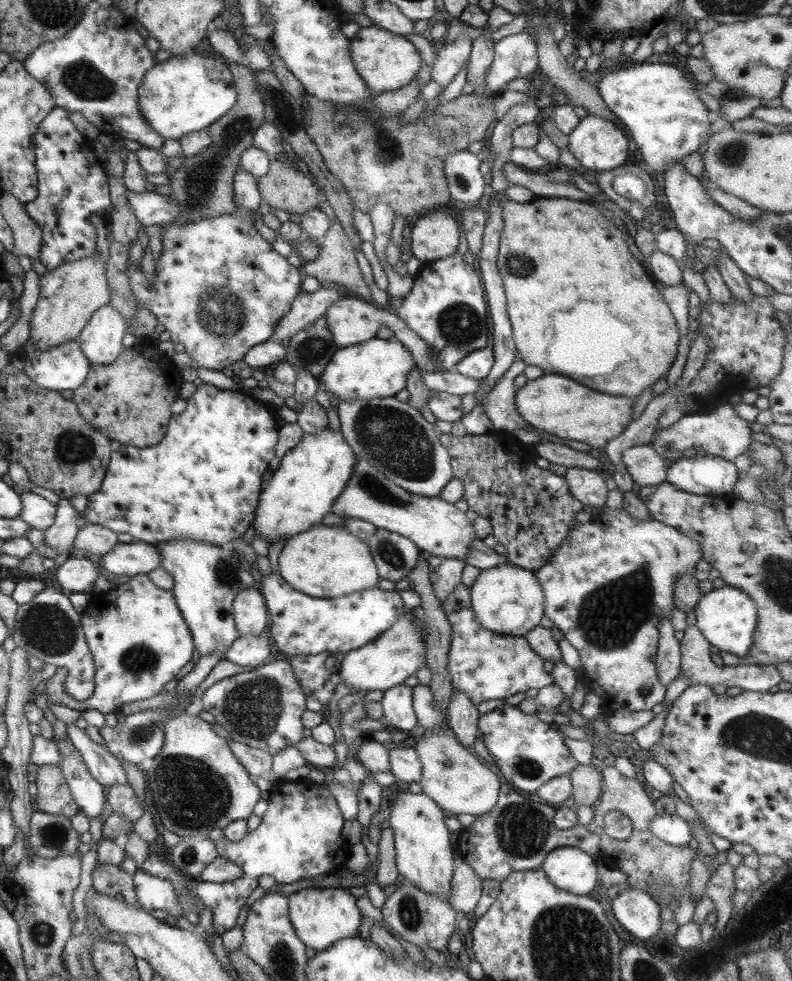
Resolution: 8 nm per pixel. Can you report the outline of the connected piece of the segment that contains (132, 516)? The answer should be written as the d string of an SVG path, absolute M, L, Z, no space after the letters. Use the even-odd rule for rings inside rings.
M201 383L191 396L186 399L185 409L176 415L172 415L169 419L165 436L149 447L135 447L121 445L117 451L111 451L109 464L106 466L106 473L98 488L97 494L85 496L87 498L87 506L83 510L84 524L97 524L113 531L127 532L135 541L145 542L155 546L161 541L169 541L171 539L188 538L195 541L203 541L211 543L215 546L228 545L230 540L241 537L243 532L251 525L253 520L253 510L257 506L257 500L261 488L261 476L268 470L269 460L274 456L275 443L278 439L278 426L276 423L277 415L274 413L275 408L271 406L271 410L265 410L261 406L259 399L253 400L252 397L241 396L241 392L233 390L220 390L211 386L211 384Z

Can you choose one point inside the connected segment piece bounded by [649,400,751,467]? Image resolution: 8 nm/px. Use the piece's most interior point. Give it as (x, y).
(721, 432)

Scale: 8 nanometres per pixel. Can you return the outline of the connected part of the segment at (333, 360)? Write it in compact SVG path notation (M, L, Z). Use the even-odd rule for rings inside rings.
M369 338L365 342L337 349L323 368L322 382L327 396L335 395L339 401L369 400L393 397L406 388L407 372L415 366L412 354L394 338Z

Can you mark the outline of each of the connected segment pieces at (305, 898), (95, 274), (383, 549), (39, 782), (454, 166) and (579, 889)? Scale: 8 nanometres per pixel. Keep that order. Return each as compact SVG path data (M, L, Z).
M341 887L301 889L288 895L288 917L297 938L305 947L312 948L318 953L339 939L358 935L357 928L362 916L355 905L355 899Z
M99 252L90 258L66 262L38 276L39 298L33 306L29 320L29 338L37 349L51 349L67 341L77 340L78 334L91 318L94 310L109 302L109 289L105 279L105 263Z
M377 528L365 542L371 553L380 579L393 581L405 579L405 575L417 565L420 550L404 536Z
M44 764L42 768L34 769L34 772L36 774L35 804L38 811L61 815L68 819L79 812L69 792L69 786L56 765Z
M459 150L445 158L444 178L450 198L465 203L465 206L486 198L481 164L479 158L467 150Z
M564 846L550 850L540 870L559 890L577 896L589 896L597 885L596 864L594 857L582 850Z

